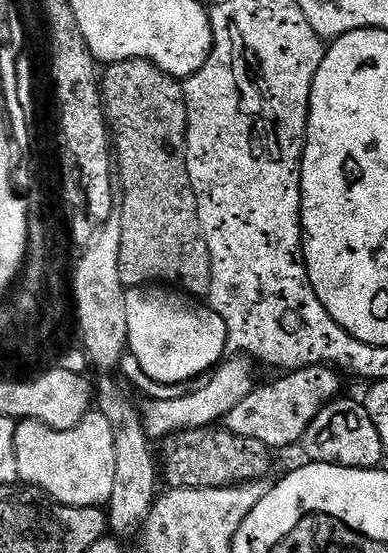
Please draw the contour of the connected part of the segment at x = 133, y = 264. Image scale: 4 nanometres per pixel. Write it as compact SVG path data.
M132 58L122 62L112 63L104 71L100 79L101 99L104 102L105 121L109 123L111 135L111 146L115 151L115 168L119 173L119 190L121 186L121 243L119 244L119 276L121 283L126 288L131 286L148 286L150 284L164 284L170 288L176 288L189 296L208 295L211 288L211 256L207 248L207 241L204 240L203 230L200 227L199 212L196 211L195 192L192 191L191 180L188 178L188 164L185 159L185 141L187 140L187 104L185 103L185 87L178 79L173 78L167 72L163 72L153 62L142 58Z

